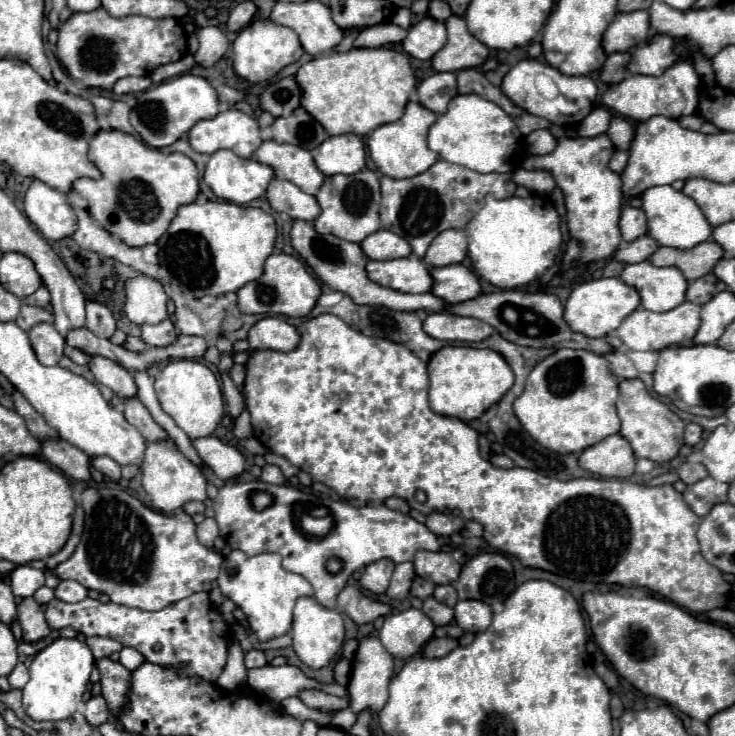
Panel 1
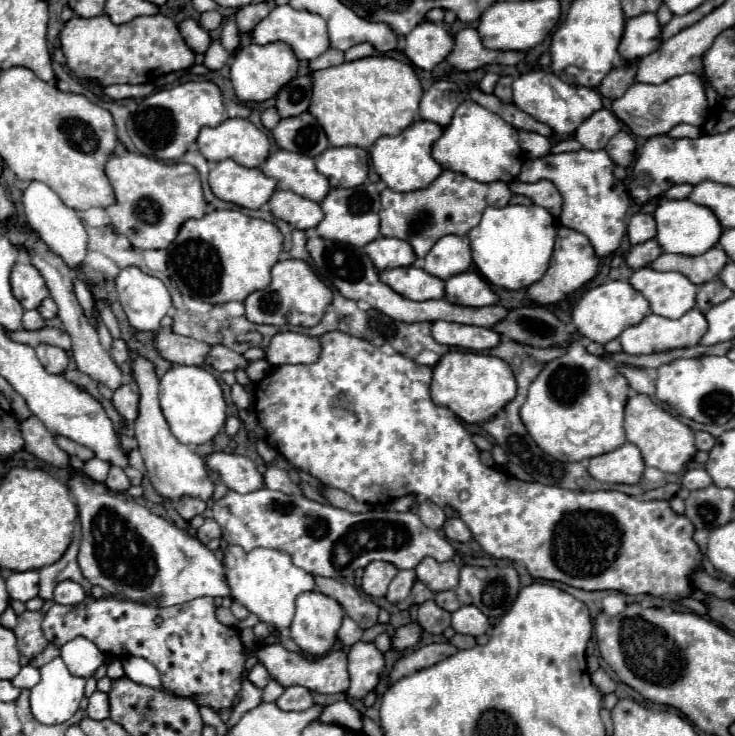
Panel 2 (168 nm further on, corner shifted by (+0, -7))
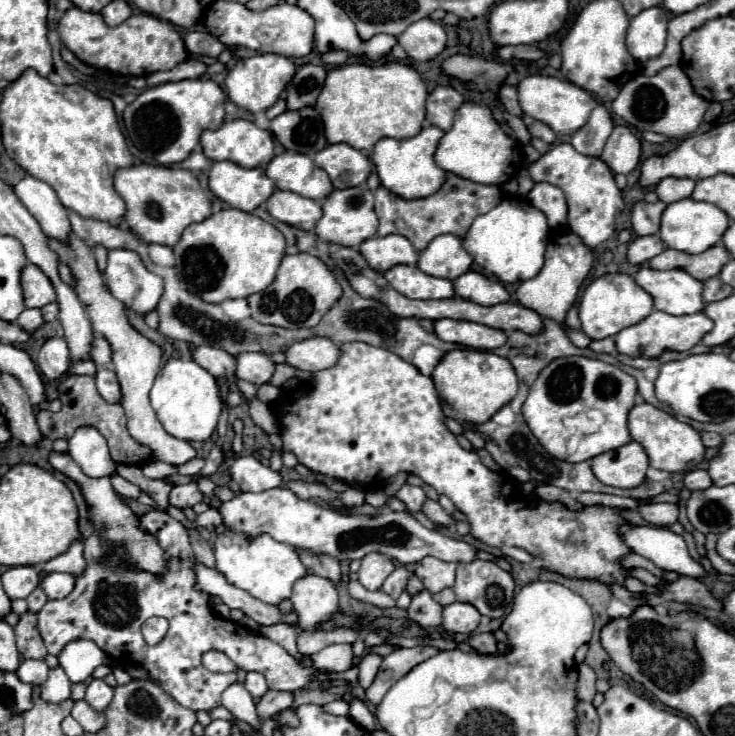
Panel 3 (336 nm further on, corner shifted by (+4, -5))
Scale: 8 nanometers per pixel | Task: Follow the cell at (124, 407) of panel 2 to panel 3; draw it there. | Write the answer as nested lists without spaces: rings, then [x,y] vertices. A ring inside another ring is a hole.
[[[98,369],[98,373],[96,373],[96,387],[98,387],[98,393],[108,403],[120,403],[120,399],[122,399],[120,383],[118,383],[116,373],[112,369]]]

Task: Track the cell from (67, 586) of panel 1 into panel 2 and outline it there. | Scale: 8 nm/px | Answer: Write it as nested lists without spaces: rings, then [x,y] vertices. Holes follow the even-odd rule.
[[[62,581],[56,585],[54,589],[54,603],[60,605],[78,605],[86,599],[86,591],[82,589],[82,585],[74,583],[74,581]]]

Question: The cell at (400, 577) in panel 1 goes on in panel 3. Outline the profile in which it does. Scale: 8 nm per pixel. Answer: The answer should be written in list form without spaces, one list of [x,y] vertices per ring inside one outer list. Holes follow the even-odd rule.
[[[396,567],[390,577],[384,581],[382,585],[382,591],[388,593],[390,597],[398,599],[400,593],[406,589],[406,583],[408,583],[408,577],[410,577],[410,571],[406,567]]]

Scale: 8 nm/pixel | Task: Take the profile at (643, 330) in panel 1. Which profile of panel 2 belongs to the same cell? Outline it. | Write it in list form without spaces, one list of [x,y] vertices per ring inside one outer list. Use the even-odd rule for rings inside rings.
[[[698,309],[688,311],[680,319],[666,319],[666,317],[650,313],[638,325],[622,331],[618,341],[622,345],[622,351],[628,355],[648,355],[648,353],[660,353],[660,351],[680,349],[680,347],[694,347],[700,343],[702,335],[706,331],[708,331],[708,321],[706,321],[704,313],[700,313]]]

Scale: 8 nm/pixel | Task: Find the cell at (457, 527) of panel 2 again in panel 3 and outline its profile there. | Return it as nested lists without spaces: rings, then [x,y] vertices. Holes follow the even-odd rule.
[[[428,499],[422,511],[424,511],[426,517],[428,517],[432,523],[436,523],[436,525],[442,525],[442,527],[450,527],[450,525],[454,525],[454,519],[452,519],[452,517],[438,505],[438,501]]]

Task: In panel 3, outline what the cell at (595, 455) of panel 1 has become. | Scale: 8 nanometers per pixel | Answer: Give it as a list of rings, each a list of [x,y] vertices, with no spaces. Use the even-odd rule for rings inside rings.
[[[630,441],[616,451],[600,453],[592,459],[594,475],[612,487],[638,487],[648,469],[648,457],[642,445]]]

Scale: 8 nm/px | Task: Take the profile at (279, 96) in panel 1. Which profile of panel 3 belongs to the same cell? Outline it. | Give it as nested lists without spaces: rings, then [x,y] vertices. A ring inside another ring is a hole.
[[[318,65],[300,67],[286,87],[286,107],[290,111],[298,111],[306,105],[312,107],[322,89],[324,77],[326,77],[324,67],[318,67]]]

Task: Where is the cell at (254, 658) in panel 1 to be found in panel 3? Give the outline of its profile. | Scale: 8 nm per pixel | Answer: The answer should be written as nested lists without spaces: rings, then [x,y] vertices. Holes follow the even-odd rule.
[[[250,671],[248,675],[246,675],[246,689],[252,693],[252,697],[260,697],[260,695],[264,695],[266,691],[268,691],[268,685],[266,685],[266,679],[264,679],[264,675],[260,675],[260,673],[256,673],[256,671]]]

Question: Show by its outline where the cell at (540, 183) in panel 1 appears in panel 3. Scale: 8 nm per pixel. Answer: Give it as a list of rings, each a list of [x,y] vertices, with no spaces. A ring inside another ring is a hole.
[[[536,183],[528,193],[528,199],[536,209],[542,209],[542,213],[546,213],[548,225],[552,229],[566,223],[566,199],[558,187],[550,183]]]

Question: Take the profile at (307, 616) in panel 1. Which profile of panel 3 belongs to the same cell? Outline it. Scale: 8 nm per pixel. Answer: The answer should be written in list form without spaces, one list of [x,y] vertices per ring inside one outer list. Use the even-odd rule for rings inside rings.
[[[306,575],[294,583],[292,597],[298,631],[318,631],[322,623],[338,613],[338,591],[324,577]]]

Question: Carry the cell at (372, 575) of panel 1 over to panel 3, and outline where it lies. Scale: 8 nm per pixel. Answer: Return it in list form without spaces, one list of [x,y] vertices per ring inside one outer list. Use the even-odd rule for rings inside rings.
[[[370,553],[370,557],[362,559],[362,565],[358,571],[358,581],[368,591],[376,591],[382,587],[382,583],[394,569],[396,569],[396,565],[394,565],[394,561],[390,561],[390,557],[382,557],[380,553]]]

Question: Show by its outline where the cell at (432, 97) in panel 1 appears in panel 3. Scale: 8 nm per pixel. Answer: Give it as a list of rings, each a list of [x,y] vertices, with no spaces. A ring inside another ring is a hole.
[[[438,85],[428,95],[428,101],[426,101],[426,121],[430,125],[436,125],[436,127],[448,131],[450,125],[452,125],[454,113],[456,113],[458,105],[462,105],[462,101],[464,101],[464,97],[454,87]]]

